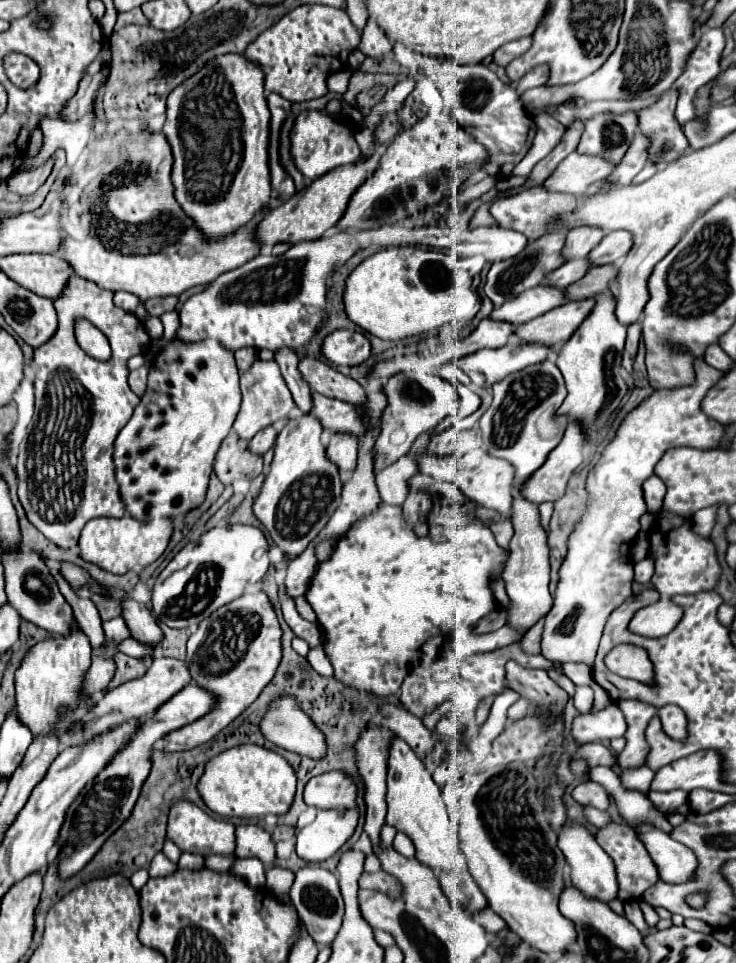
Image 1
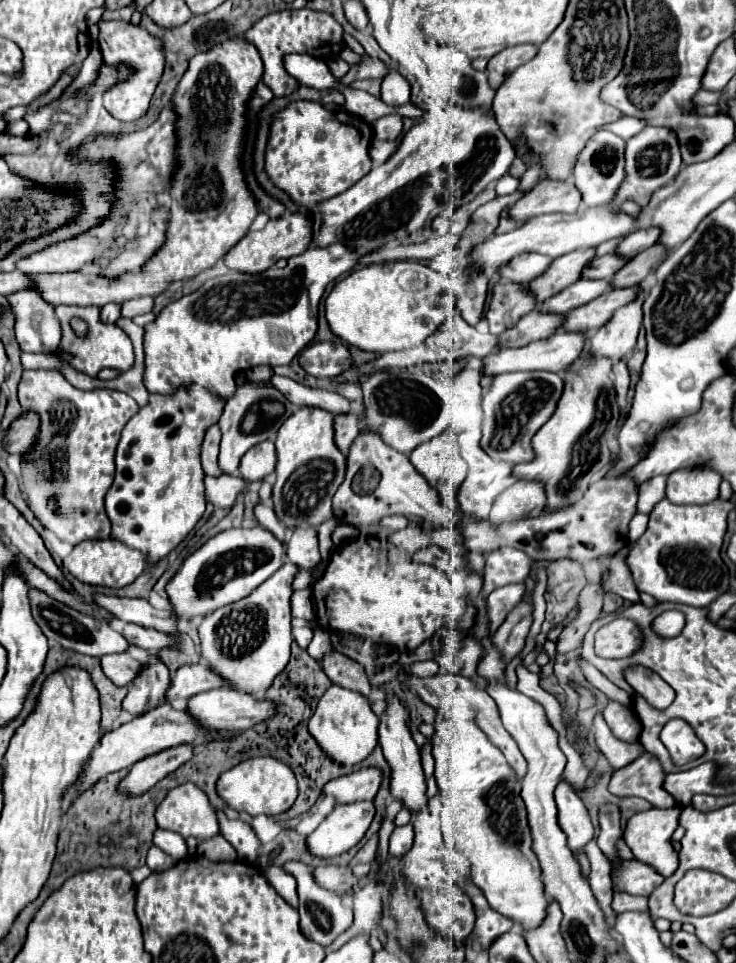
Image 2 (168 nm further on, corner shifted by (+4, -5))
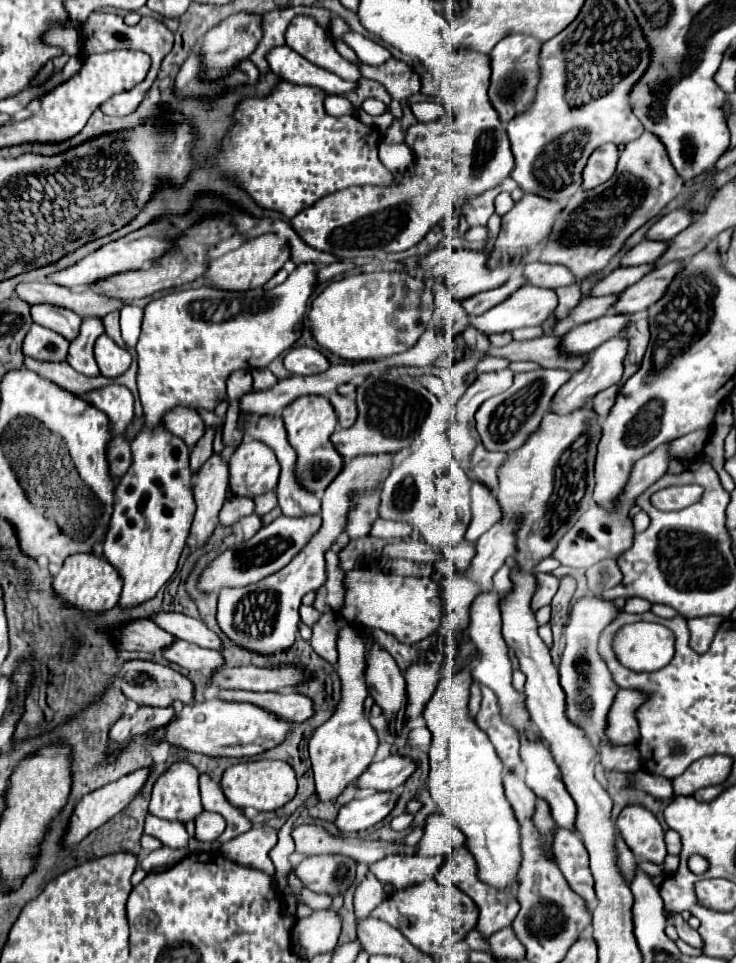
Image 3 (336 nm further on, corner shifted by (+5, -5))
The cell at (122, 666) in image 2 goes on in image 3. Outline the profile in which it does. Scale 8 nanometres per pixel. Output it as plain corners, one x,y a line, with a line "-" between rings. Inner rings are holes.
127,661
123,669
119,671
117,683
129,699
137,701
139,705
149,705
149,707
171,707
175,703
189,705
193,703
193,697
195,697
195,687
185,675
173,671
171,667
157,665
153,661

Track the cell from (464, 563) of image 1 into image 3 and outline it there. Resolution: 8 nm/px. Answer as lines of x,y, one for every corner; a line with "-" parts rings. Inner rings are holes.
365,567
347,571
345,577
345,605
339,615
353,627
379,627
395,635
403,643
417,643
433,633
437,633
443,619
439,583
429,577
411,579
411,577
385,577
383,573
371,573

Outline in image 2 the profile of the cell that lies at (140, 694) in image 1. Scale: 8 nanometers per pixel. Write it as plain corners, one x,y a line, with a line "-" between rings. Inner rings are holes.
184,665
172,675
172,683
168,687
168,695
164,695
164,701
172,703
172,707
184,707
192,695
220,687
226,687
226,683
210,667

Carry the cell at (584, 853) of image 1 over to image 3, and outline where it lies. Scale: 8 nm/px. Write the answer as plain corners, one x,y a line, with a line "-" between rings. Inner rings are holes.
519,731
519,741
521,741
521,749
519,749
519,757
521,757
521,763
525,767
525,783
527,787
543,801
549,803
549,809
551,809
551,817
555,819
557,825
561,827
567,827
571,831
575,831
575,815
577,815
577,807
575,807
575,801
571,799
569,791
565,789
565,783
563,783
563,777
559,775
559,767
547,747
547,743
543,739
529,739
523,731

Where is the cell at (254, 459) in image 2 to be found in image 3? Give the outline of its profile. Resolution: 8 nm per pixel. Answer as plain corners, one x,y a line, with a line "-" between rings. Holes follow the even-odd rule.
245,439
229,459
231,489
237,497
255,499
271,489
279,479
279,461
261,441

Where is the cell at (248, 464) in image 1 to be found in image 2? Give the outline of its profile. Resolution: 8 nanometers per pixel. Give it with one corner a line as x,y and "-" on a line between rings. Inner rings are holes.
214,431
214,433
206,433
204,437
204,443
202,443
202,453
200,453
200,459
202,459
202,469
206,475
210,477
220,477
224,475
224,471
220,471
216,459
218,459
218,451
220,451
220,431

